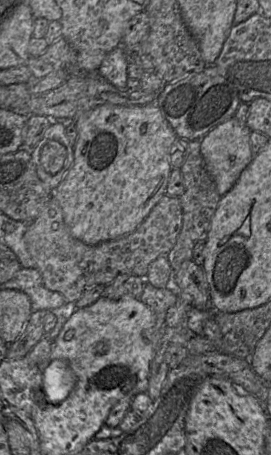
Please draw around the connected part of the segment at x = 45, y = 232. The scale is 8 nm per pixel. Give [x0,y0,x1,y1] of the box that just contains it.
[24,190,183,303]

